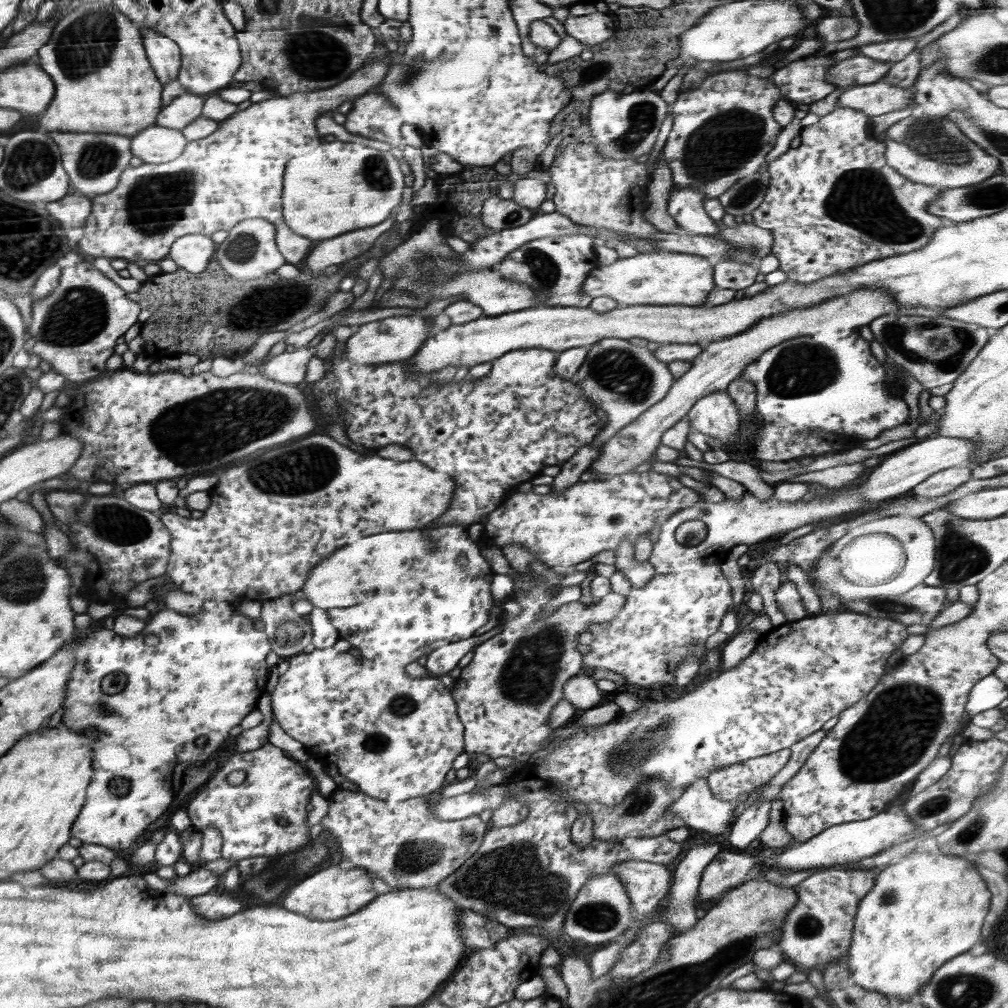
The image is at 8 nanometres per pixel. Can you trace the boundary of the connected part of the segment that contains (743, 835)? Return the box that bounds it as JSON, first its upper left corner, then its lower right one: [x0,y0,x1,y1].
[728,799,771,850]

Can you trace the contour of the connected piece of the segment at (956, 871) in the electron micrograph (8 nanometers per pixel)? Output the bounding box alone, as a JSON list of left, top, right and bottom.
[847,851,991,1001]

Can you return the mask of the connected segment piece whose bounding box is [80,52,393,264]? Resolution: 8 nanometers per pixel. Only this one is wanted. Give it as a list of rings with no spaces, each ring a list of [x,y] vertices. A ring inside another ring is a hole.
[[[388,52],[388,54],[382,55],[378,59],[373,57],[368,60],[365,66],[362,66],[362,69],[358,72],[352,74],[346,80],[330,86],[330,88],[325,88],[317,91],[308,91],[308,92],[297,92],[294,94],[289,94],[288,96],[282,96],[278,93],[274,93],[269,99],[263,100],[262,102],[252,103],[250,106],[244,110],[236,111],[234,114],[231,114],[228,118],[219,121],[218,128],[201,140],[190,142],[184,148],[181,155],[178,155],[174,160],[170,162],[163,163],[146,163],[138,161],[134,166],[129,166],[124,170],[121,180],[117,185],[117,188],[111,190],[110,193],[102,194],[102,198],[91,198],[91,213],[90,216],[86,219],[85,225],[83,226],[84,235],[82,240],[80,240],[80,250],[88,256],[94,256],[94,258],[124,258],[126,260],[160,260],[168,256],[170,247],[172,243],[181,236],[186,236],[186,234],[196,234],[200,233],[206,236],[212,236],[215,232],[219,230],[229,231],[233,226],[236,226],[238,222],[246,219],[264,219],[268,222],[271,222],[276,227],[276,244],[278,250],[282,253],[282,256],[286,259],[286,263],[296,264],[300,260],[306,258],[306,254],[309,254],[312,248],[312,242],[308,238],[298,238],[298,234],[294,234],[288,226],[286,226],[285,220],[282,220],[282,182],[283,174],[286,168],[286,162],[291,158],[298,156],[298,154],[304,154],[308,150],[314,150],[314,146],[320,144],[319,134],[316,132],[315,122],[319,116],[330,112],[331,110],[337,111],[340,104],[344,104],[346,100],[355,100],[361,95],[364,95],[366,92],[370,92],[374,87],[382,83],[382,79],[386,77],[386,71],[388,71],[388,65],[390,65],[391,60],[393,59],[393,52]]]

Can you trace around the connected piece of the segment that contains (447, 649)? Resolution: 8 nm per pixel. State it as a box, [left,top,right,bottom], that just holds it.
[425,636,483,675]

